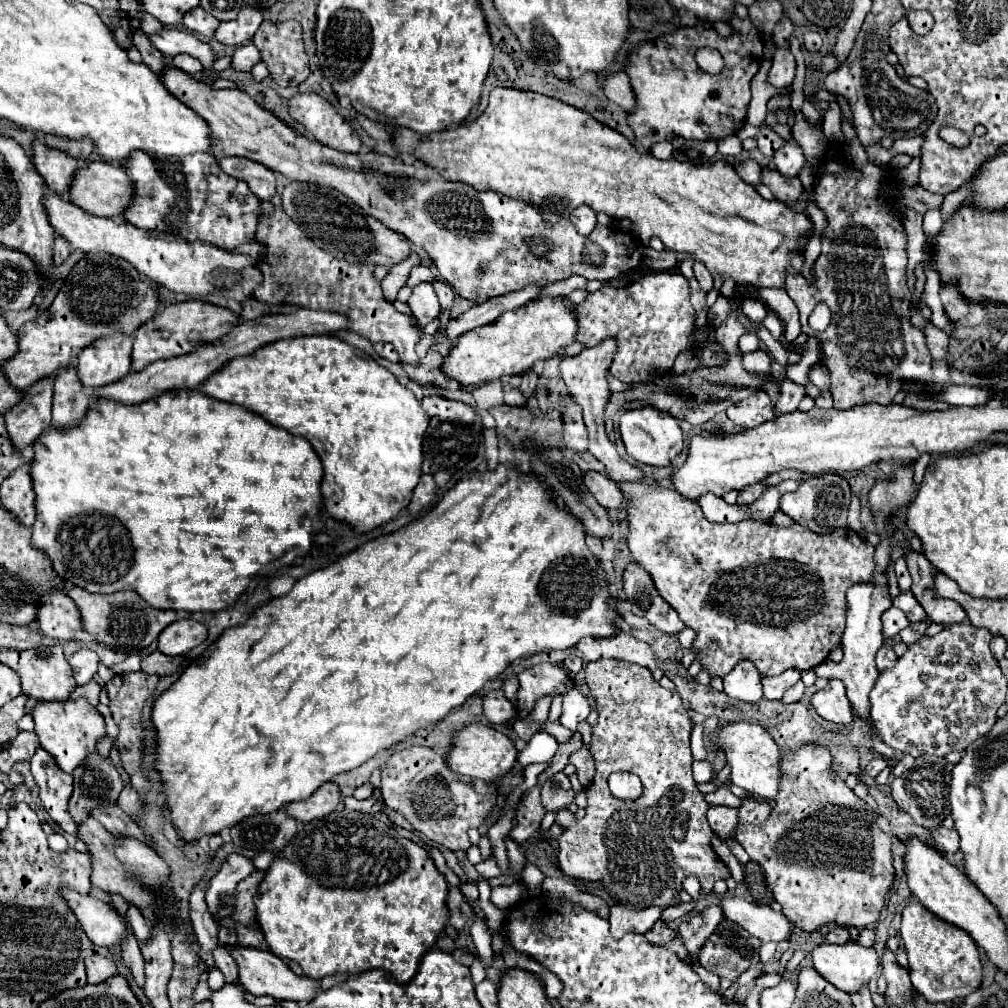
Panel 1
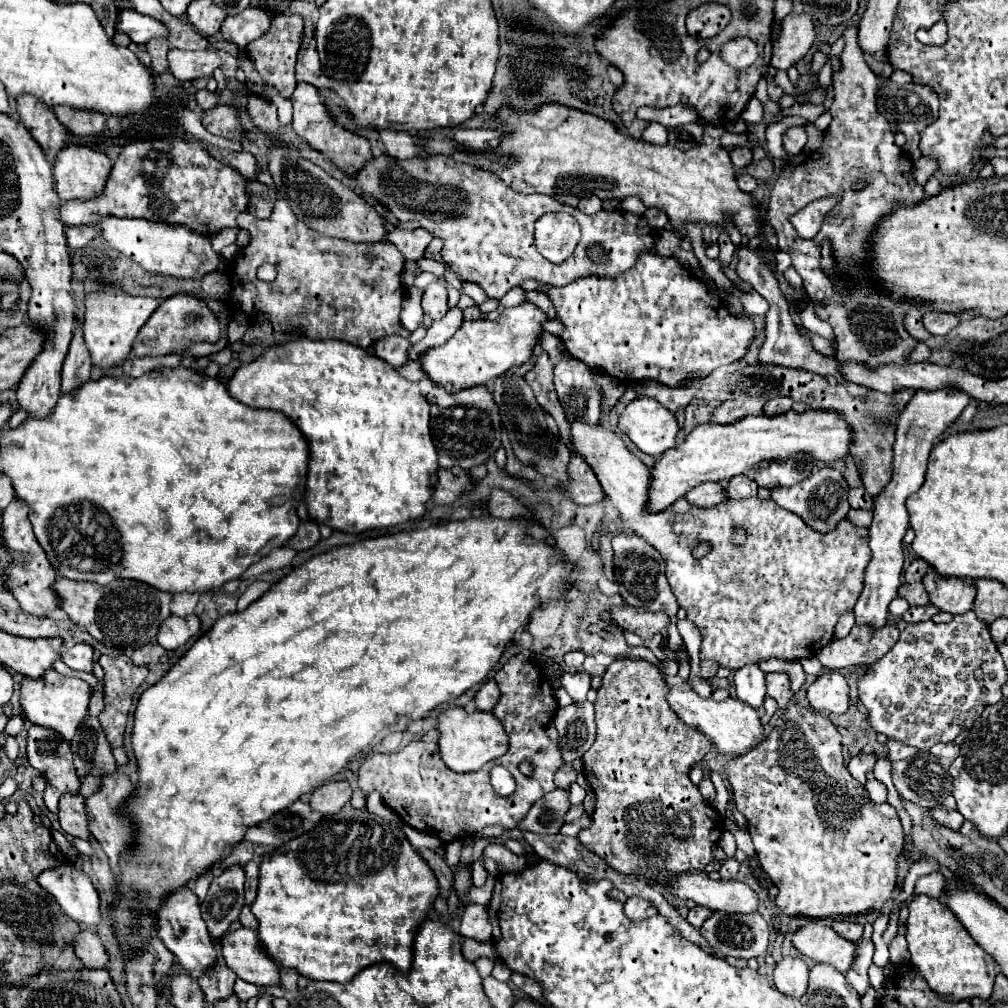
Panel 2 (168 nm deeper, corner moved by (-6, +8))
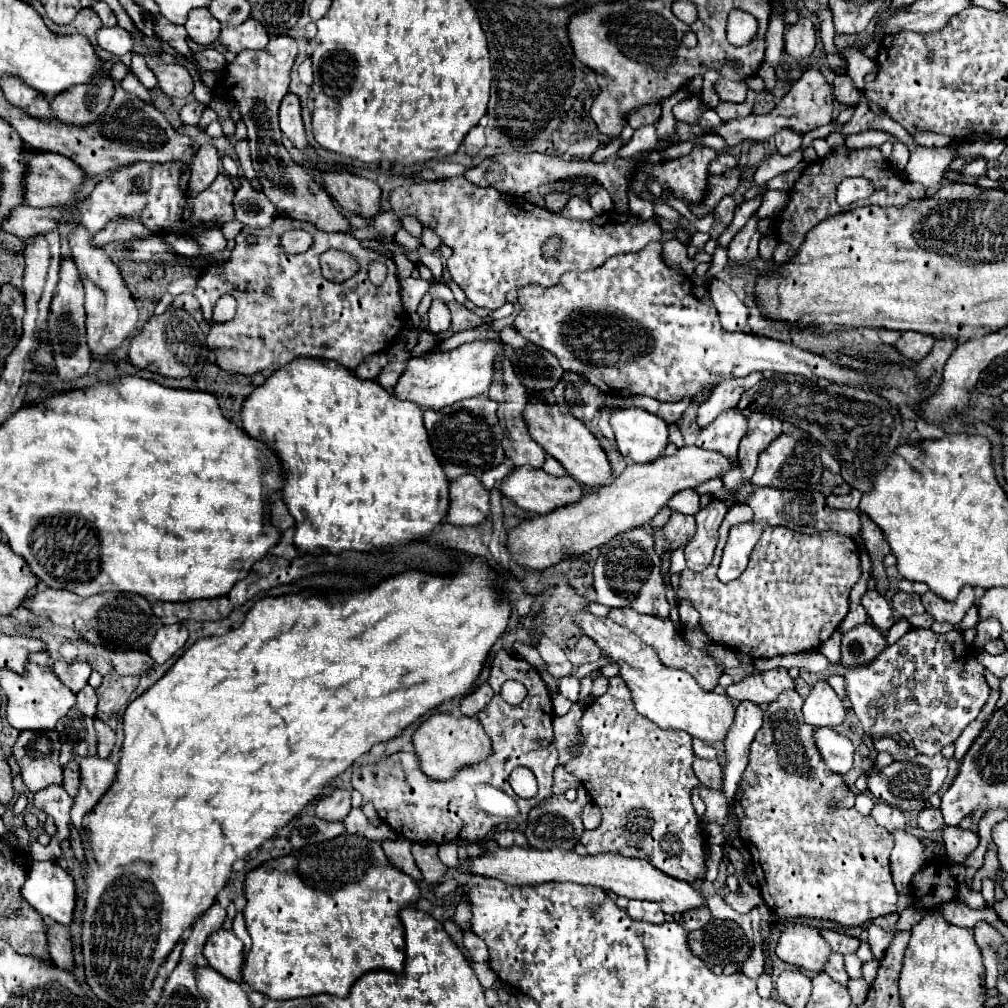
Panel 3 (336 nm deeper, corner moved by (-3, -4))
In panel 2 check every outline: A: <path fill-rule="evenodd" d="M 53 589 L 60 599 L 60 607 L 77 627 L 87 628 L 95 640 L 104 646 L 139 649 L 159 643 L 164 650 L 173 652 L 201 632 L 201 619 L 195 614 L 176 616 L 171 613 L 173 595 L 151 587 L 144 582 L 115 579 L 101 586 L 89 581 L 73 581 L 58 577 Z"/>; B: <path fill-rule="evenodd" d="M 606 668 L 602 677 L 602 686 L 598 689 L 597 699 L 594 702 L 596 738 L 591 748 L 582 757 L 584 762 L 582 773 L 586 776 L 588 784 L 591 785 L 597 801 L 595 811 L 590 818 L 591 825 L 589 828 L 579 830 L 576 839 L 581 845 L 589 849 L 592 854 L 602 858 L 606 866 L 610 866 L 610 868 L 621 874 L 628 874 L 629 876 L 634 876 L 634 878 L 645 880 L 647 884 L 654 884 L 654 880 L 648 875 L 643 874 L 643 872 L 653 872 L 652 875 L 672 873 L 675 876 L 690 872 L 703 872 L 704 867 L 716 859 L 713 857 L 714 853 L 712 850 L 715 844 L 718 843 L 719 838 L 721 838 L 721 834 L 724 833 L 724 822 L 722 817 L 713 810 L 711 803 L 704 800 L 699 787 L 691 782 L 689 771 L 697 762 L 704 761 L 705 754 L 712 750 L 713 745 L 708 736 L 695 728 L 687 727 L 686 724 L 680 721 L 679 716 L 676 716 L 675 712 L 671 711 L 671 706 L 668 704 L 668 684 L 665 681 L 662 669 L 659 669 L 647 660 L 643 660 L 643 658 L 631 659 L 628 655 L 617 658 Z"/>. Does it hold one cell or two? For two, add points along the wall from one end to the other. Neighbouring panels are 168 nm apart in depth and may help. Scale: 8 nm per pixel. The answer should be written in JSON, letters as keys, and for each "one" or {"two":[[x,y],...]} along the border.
{"A":{"two":[[171,614],[158,627],[156,634],[158,642]]},"B":"one"}

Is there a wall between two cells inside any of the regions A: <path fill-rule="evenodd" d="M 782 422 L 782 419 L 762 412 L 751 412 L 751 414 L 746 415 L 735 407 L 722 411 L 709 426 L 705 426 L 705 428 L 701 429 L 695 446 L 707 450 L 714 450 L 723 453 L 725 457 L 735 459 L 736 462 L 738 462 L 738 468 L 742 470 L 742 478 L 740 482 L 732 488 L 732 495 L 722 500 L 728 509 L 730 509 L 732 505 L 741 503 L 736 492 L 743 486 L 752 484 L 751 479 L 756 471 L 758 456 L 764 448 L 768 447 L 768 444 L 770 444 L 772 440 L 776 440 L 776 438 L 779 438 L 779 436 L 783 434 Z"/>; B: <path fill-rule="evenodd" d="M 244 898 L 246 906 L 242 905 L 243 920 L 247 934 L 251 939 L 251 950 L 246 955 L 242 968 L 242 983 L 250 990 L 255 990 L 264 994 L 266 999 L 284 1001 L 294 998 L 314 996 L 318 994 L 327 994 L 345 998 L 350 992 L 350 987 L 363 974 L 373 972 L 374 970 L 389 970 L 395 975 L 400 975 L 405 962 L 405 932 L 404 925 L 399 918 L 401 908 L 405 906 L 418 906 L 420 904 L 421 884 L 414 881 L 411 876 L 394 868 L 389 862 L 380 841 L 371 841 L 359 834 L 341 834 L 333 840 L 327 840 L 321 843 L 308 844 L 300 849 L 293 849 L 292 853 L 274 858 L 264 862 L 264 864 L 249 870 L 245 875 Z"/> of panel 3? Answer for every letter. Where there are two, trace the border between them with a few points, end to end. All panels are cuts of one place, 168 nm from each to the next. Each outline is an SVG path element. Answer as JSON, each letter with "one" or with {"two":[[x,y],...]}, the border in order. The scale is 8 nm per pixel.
{"A":{"two":[[747,415],[746,430],[737,447],[735,458]]},"B":"one"}

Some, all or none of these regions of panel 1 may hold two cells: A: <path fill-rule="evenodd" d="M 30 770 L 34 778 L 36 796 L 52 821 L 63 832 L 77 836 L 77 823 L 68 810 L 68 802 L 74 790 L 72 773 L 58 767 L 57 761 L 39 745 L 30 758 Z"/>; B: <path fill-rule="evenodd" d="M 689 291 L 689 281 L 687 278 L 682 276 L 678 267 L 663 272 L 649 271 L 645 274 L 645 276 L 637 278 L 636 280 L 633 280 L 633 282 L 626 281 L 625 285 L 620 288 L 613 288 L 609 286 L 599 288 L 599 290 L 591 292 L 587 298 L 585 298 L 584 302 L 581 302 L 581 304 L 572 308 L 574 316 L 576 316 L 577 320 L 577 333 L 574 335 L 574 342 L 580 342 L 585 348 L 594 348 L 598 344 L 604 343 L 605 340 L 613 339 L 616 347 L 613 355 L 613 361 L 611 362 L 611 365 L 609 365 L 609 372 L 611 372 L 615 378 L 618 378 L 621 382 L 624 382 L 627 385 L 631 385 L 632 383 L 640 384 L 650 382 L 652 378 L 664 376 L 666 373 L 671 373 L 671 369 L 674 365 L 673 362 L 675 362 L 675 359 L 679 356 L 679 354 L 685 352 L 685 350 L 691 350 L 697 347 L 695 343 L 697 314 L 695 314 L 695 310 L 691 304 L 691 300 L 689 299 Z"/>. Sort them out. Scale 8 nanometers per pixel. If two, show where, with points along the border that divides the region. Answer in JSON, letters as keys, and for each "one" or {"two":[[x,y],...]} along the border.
{"A":"one","B":"one"}

